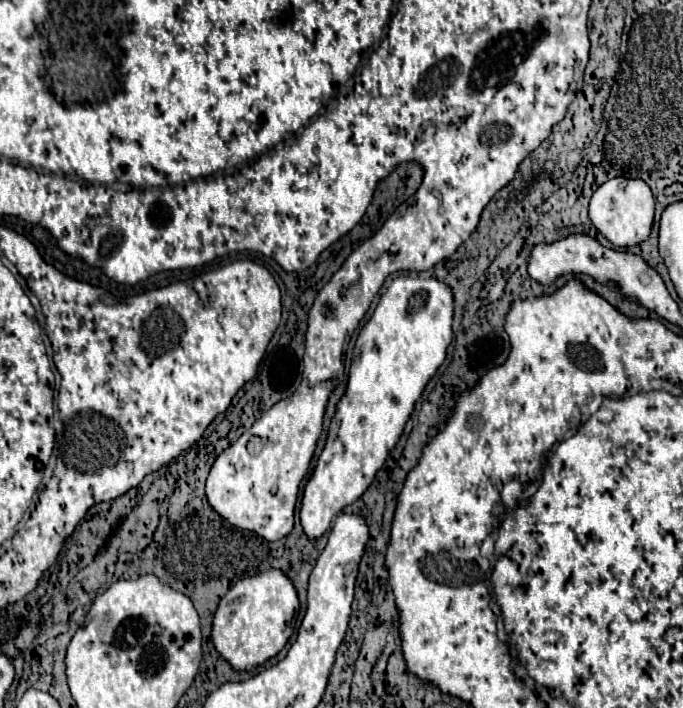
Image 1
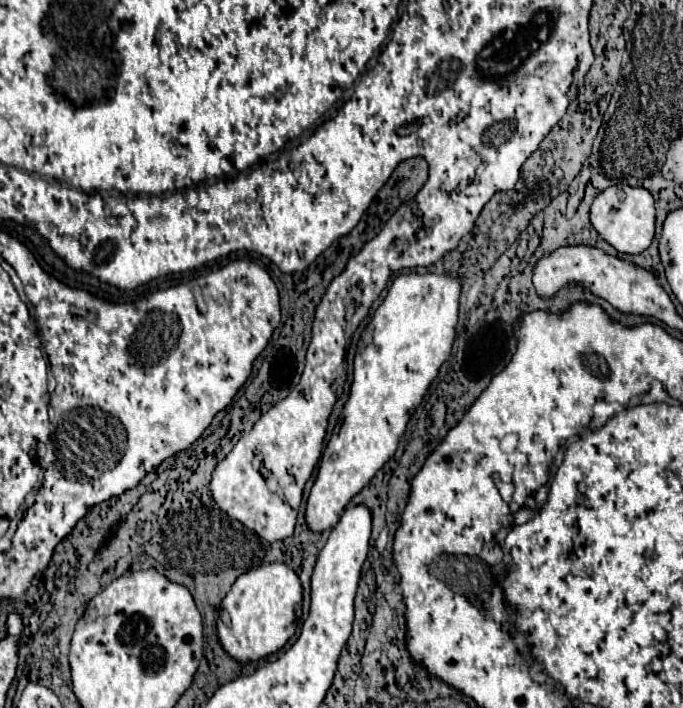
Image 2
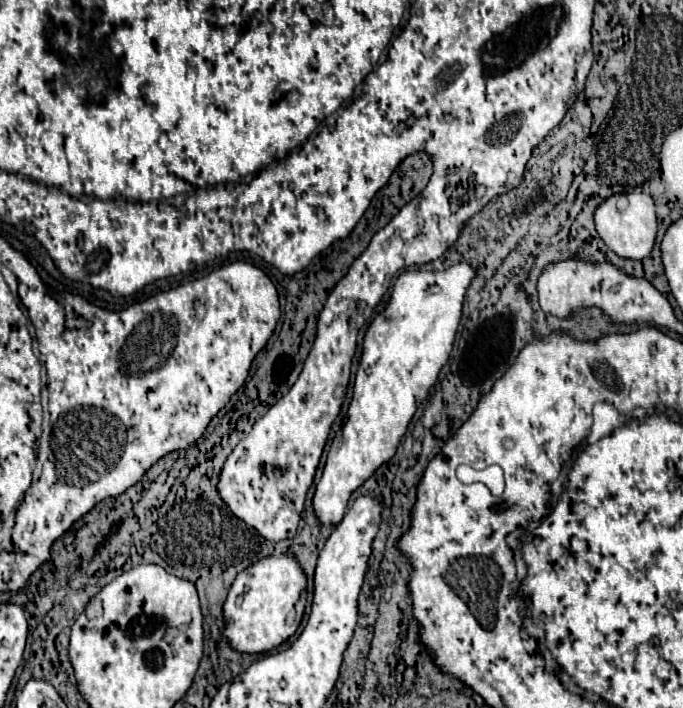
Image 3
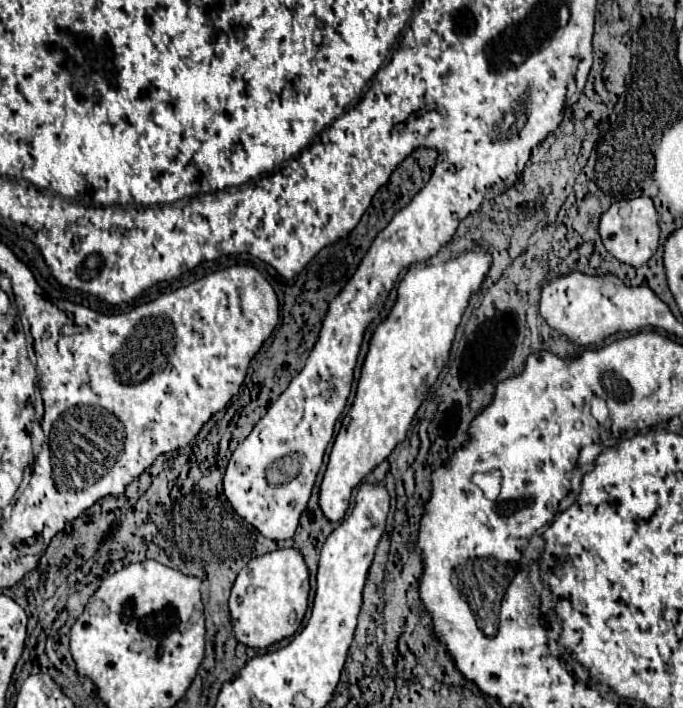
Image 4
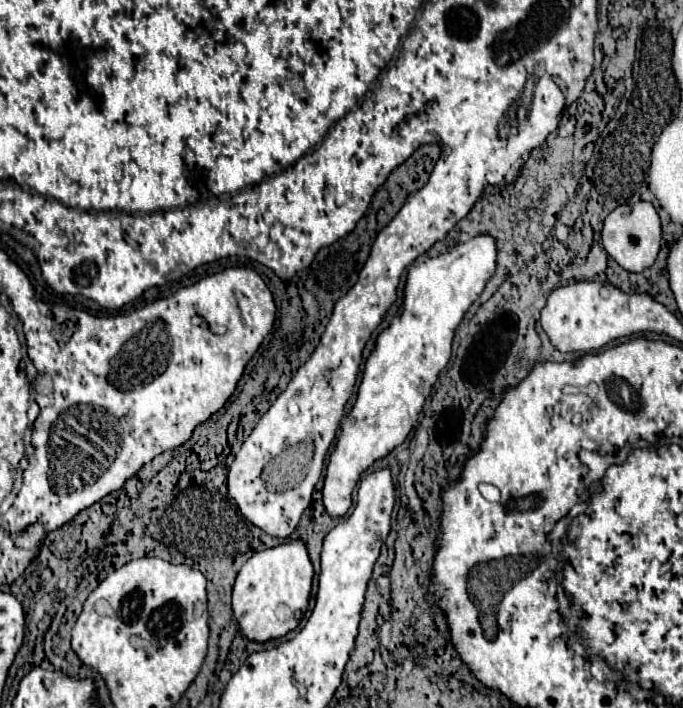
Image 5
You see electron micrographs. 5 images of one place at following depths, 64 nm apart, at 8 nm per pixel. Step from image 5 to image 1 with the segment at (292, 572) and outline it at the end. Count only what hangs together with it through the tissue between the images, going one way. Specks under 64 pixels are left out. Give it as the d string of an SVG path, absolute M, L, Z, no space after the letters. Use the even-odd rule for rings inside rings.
M268 570L252 578L242 578L218 604L212 622L212 644L236 672L252 672L286 646L294 632L298 606L294 586L280 570Z

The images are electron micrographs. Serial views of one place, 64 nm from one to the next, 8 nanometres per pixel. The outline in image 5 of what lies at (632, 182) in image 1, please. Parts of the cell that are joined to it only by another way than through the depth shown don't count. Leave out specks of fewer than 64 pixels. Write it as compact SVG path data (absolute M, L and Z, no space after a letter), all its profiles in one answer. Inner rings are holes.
M640 200L634 204L616 206L604 220L604 228L602 228L604 250L628 272L642 272L644 268L652 266L660 250L660 240L662 240L660 218L652 202Z

